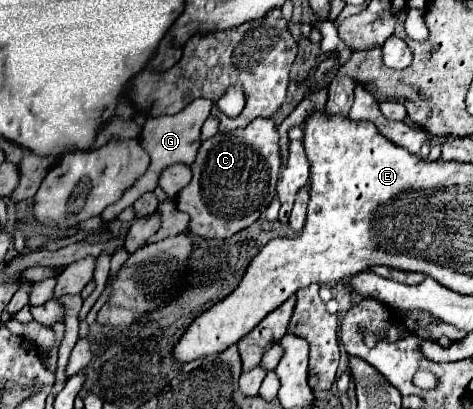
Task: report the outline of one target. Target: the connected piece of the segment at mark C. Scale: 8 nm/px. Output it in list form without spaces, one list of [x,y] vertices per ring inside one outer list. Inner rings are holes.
[[[258,118],[246,128],[204,140],[192,164],[194,176],[176,198],[178,210],[190,216],[188,232],[224,240],[254,224],[276,196],[280,168],[278,126],[272,118]]]

